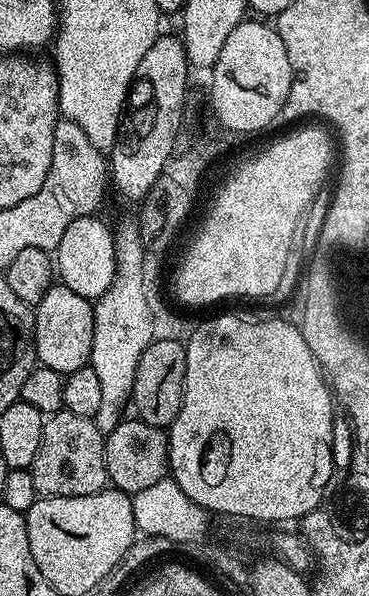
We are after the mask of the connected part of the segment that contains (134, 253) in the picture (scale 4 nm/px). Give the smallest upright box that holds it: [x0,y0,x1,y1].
[88,222,152,433]

